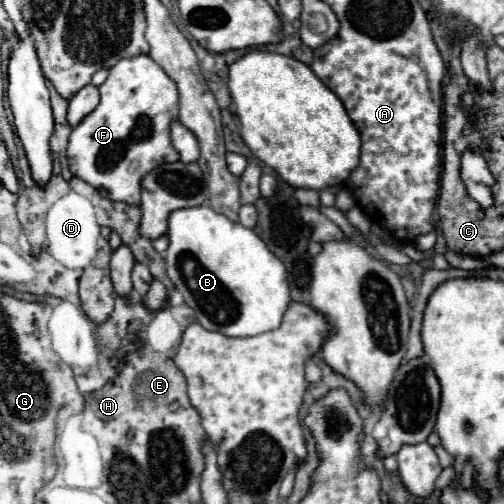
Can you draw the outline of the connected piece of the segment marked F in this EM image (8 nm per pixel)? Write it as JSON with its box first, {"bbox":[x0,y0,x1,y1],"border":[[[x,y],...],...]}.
{"bbox":[67,56,177,206],"border":[[[149,56],[121,60],[99,86],[101,102],[71,132],[67,160],[71,172],[89,182],[107,200],[139,206],[141,180],[153,168],[177,162],[169,126],[177,118],[177,86]]]}

